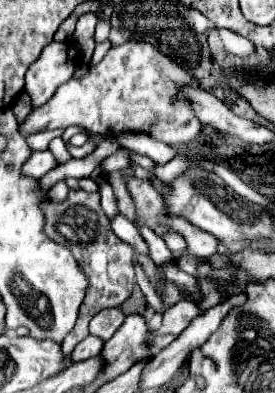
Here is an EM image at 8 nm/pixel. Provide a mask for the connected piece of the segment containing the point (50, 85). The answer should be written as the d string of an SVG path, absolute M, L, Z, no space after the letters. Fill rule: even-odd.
M52 42L42 56L26 72L26 92L32 96L32 106L46 104L56 88L72 78L78 66L78 52L72 42Z

